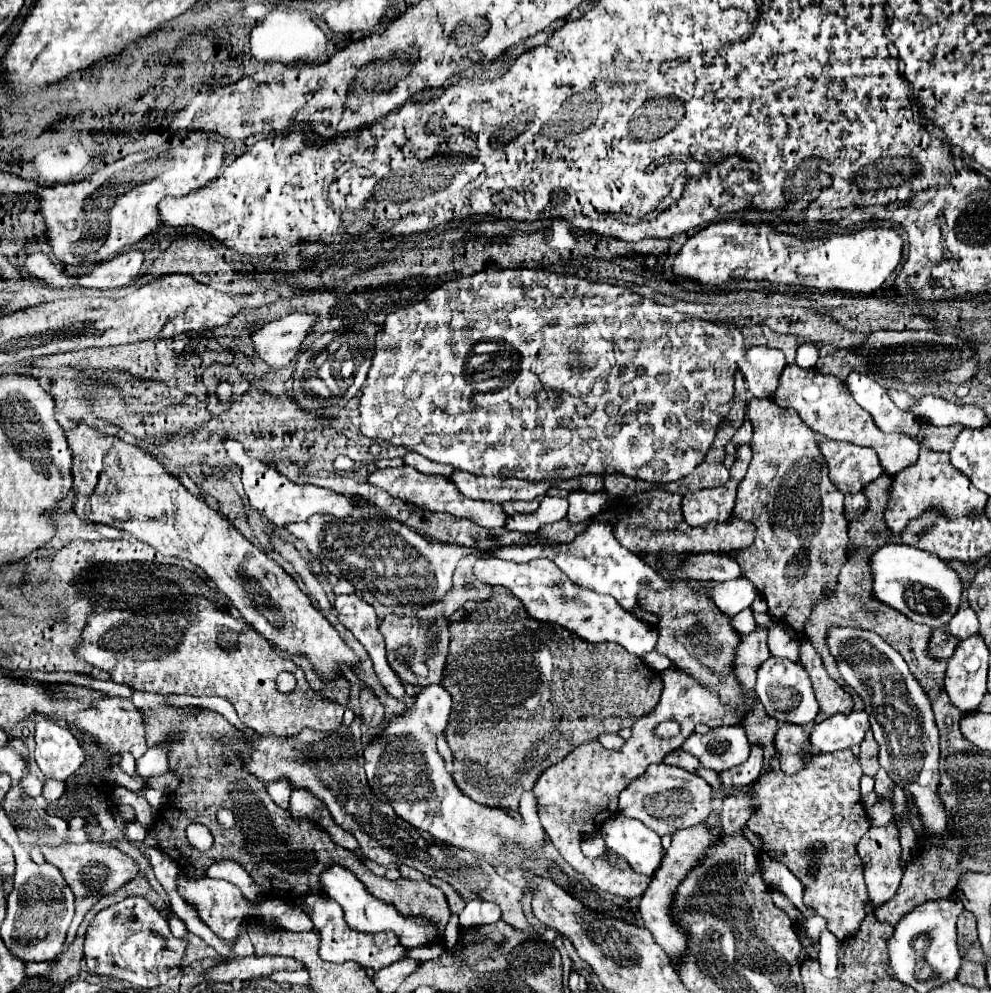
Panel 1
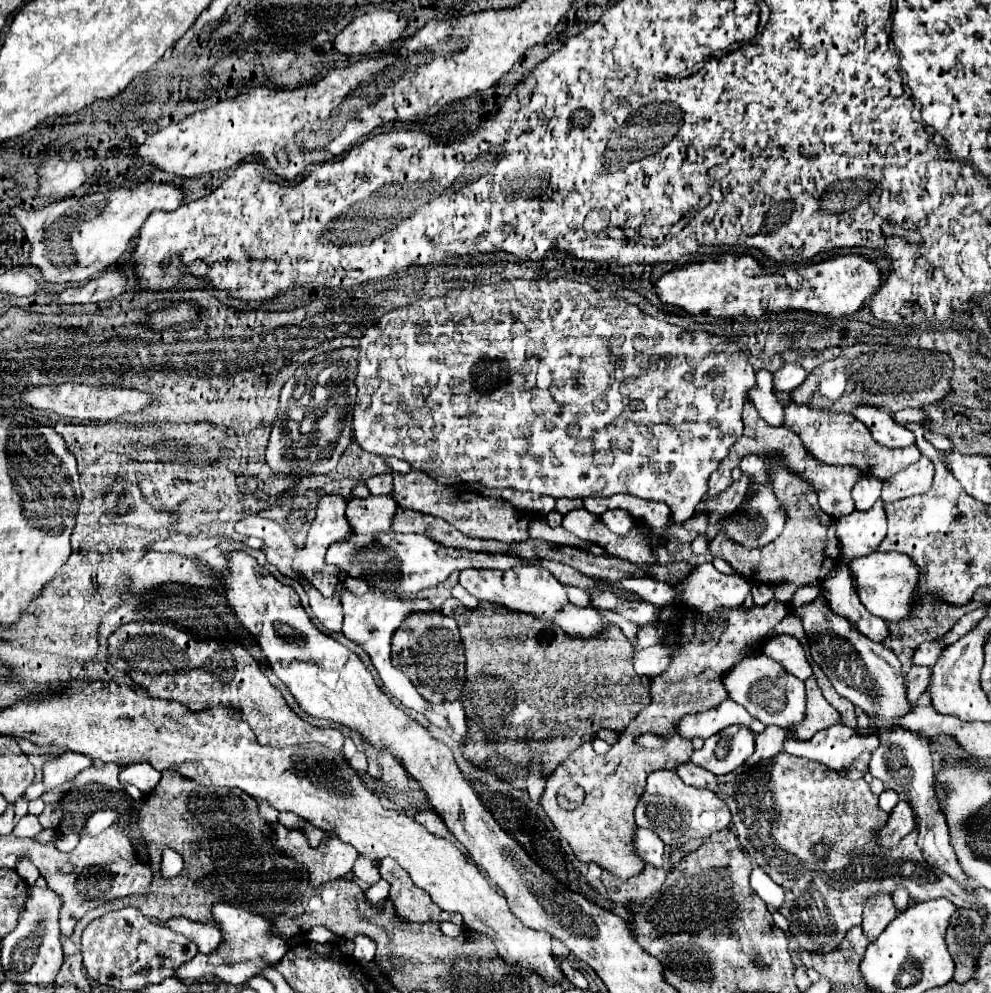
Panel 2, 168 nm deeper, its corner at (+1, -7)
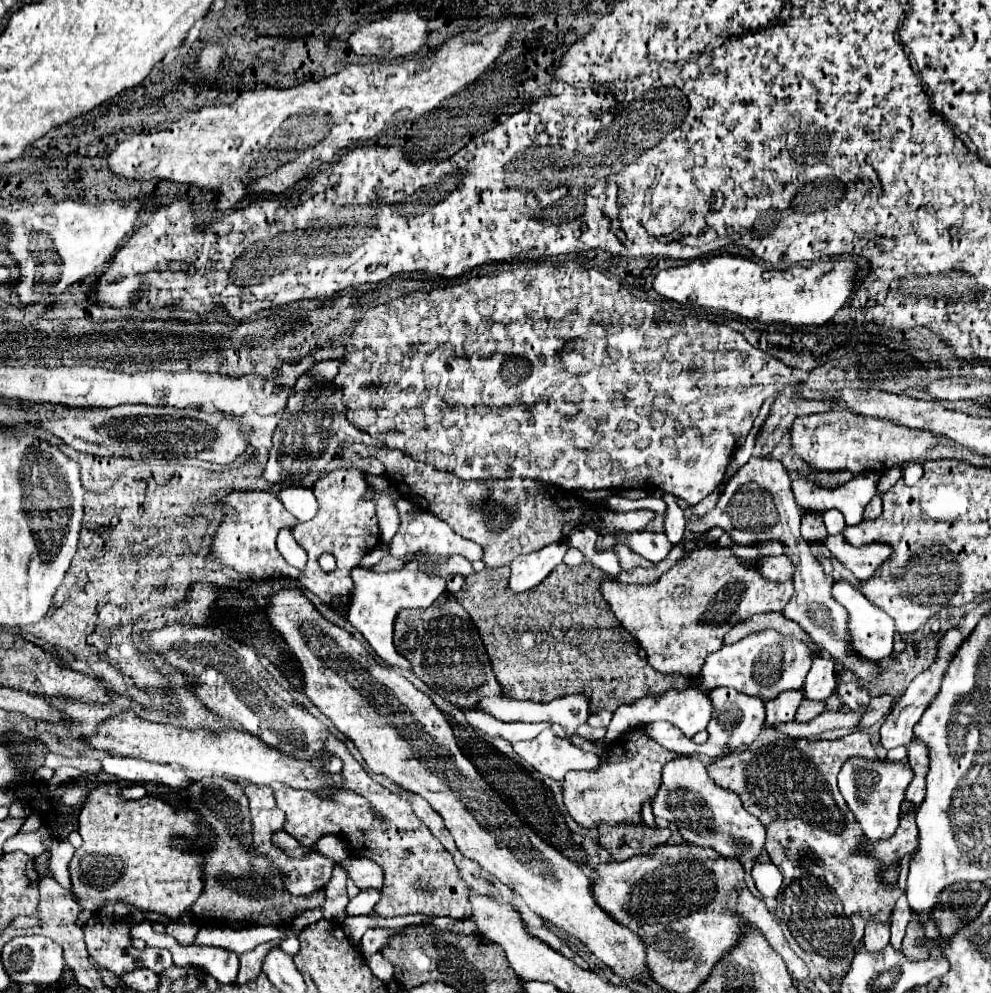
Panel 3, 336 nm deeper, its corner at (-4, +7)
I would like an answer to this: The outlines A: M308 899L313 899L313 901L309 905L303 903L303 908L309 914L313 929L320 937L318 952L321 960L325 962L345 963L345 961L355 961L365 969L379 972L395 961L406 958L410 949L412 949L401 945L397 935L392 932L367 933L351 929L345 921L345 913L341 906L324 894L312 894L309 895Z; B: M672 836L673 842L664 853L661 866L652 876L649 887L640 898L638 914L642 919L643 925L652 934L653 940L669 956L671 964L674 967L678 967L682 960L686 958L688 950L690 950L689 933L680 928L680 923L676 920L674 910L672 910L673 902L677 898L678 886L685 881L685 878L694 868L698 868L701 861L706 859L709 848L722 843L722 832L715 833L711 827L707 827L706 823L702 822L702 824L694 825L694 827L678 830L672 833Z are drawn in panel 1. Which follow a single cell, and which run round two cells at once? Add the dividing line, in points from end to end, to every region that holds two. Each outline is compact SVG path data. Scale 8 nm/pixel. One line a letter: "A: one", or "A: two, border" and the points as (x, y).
A: one
B: one

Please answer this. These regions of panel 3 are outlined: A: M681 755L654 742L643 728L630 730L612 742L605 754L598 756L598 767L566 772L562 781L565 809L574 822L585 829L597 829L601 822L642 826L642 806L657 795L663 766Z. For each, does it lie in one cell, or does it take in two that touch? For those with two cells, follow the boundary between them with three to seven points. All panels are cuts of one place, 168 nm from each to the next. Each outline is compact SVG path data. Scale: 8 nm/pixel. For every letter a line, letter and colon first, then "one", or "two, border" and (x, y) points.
A: one

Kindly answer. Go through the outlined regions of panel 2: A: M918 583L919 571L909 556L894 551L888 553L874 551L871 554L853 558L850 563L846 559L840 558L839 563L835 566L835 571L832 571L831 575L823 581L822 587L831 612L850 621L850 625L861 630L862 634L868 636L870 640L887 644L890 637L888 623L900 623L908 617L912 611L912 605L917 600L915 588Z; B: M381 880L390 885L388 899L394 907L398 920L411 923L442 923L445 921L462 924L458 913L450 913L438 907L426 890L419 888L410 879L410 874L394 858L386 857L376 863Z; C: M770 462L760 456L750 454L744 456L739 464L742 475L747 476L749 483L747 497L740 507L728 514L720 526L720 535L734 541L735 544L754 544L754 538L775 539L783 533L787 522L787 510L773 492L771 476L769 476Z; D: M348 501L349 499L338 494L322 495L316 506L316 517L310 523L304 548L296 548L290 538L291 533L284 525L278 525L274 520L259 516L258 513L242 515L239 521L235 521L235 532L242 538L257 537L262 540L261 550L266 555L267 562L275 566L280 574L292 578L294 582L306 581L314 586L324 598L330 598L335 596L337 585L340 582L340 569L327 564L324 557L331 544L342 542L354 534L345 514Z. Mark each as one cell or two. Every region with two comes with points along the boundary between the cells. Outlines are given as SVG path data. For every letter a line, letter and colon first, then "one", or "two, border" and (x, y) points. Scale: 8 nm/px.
A: two, border (849, 563), (847, 568), (859, 601), (869, 612), (882, 618), (887, 623)
B: one
C: one
D: one

